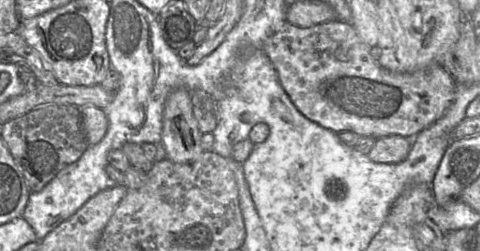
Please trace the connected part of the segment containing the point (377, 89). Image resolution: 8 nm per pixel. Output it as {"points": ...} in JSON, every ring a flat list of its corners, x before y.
{"points":[[335,20,332,22,317,24,311,27,301,28,286,21,278,31,274,32,265,41,264,51,277,73,279,82,283,90,286,92,294,106,306,118,334,133,350,131,363,137,373,137,375,139,391,135,398,135,412,139,418,133,428,128,446,113,446,111,452,104,456,93,457,83,441,64,431,64,410,72,393,72,384,68,373,56,371,48,361,40,361,38,349,22]]}

